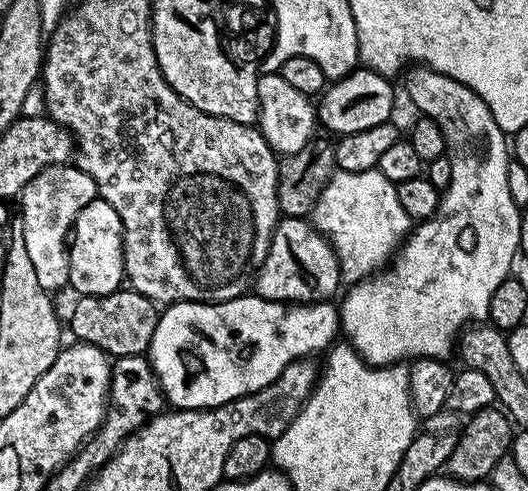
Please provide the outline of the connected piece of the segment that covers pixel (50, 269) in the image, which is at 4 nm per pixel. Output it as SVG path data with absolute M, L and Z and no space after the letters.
M76 164L52 166L19 195L19 217L23 224L23 240L27 244L27 256L31 256L31 264L35 268L35 276L39 284L47 292L66 289L69 286L69 252L67 239L70 237L73 222L93 198L98 197L97 185L87 172L83 172Z

